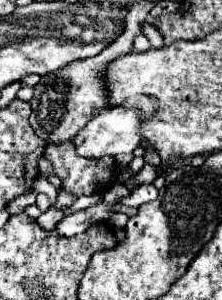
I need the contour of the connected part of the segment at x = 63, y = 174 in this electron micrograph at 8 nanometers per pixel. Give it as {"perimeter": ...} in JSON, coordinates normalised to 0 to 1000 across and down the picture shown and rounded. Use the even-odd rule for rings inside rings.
{"perimeter":[[[212,480],[194,513],[239,553],[257,587],[284,607],[284,633],[374,653],[374,647],[428,647],[455,640],[473,620],[509,607],[518,587],[518,527],[365,527],[338,507],[338,480]]]}

